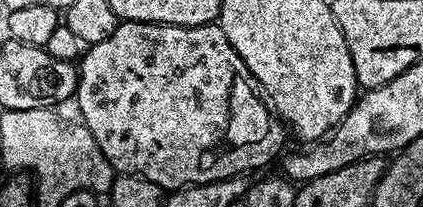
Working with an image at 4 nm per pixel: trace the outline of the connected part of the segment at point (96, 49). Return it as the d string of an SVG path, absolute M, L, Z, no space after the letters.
M126 20L118 23L111 38L88 45L77 69L75 103L85 119L83 127L93 135L114 173L141 177L161 190L180 190L216 181L209 172L209 160L213 160L209 152L213 152L213 140L225 128L225 116L229 116L225 96L229 92L262 91L243 58L227 42L220 23L179 26Z

